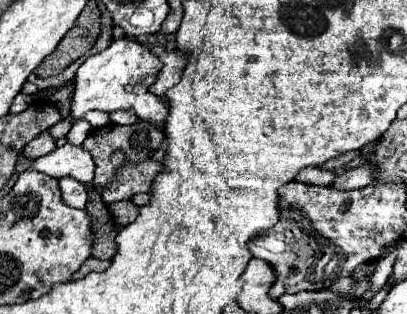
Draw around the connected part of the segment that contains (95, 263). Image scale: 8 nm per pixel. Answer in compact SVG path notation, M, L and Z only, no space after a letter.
M90 257L90 259L86 259L84 265L74 273L72 279L82 279L82 277L86 277L90 271L104 271L104 269L108 269L108 267L110 267L110 261L102 261L102 259Z

